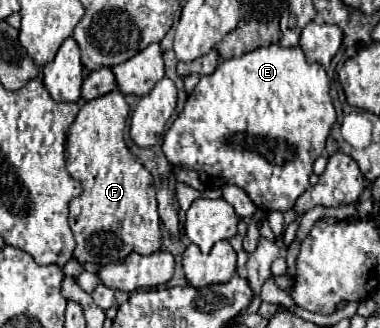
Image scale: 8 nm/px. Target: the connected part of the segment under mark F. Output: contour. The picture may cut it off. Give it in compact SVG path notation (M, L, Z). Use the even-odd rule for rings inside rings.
M113 90L101 98L85 102L67 130L67 170L71 178L75 178L83 186L81 196L69 202L69 226L77 242L73 258L77 258L79 262L107 264L123 260L131 252L153 254L161 246L161 226L159 226L161 222L157 214L153 176L141 162L137 162L137 158L129 152L125 144L123 130L127 116L129 116L129 104L125 102L121 90Z

